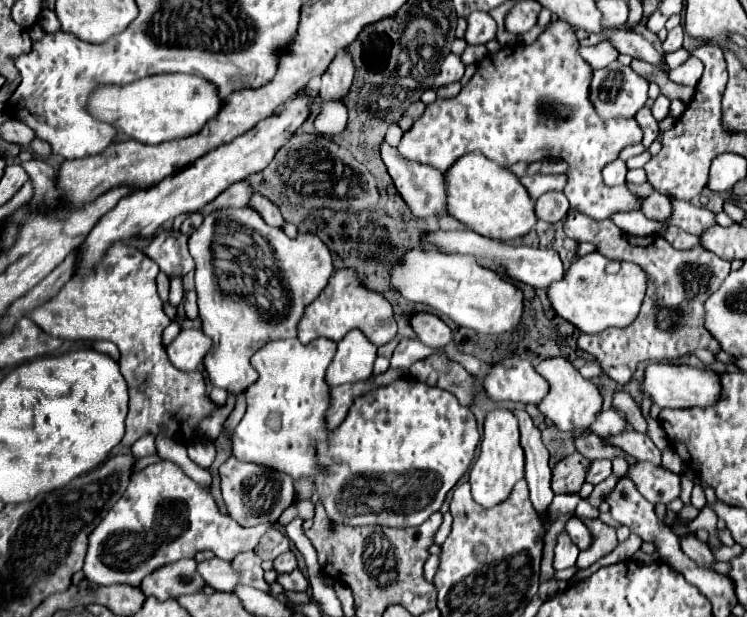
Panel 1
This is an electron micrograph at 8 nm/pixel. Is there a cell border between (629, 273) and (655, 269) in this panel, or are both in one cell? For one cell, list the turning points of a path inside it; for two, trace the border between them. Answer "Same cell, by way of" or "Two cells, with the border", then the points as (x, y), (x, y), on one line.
Two cells, with the border (639, 312), (641, 311), (642, 301), (645, 299), (647, 285), (646, 272), (642, 271), (642, 268), (639, 265), (627, 262)

